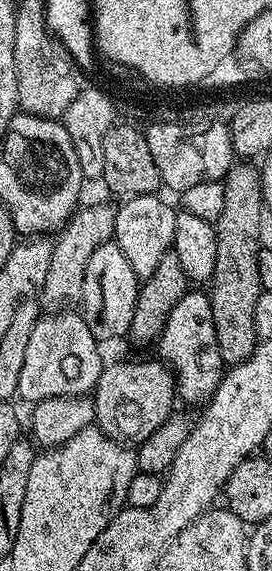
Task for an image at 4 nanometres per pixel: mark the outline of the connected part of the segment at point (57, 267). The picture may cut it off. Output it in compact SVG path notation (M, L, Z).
M89 205L78 208L69 218L64 229L56 234L51 253L51 267L47 267L47 279L43 279L41 304L46 310L57 311L80 302L85 278L85 265L91 259L95 247L106 245L113 235L114 210L105 205Z

